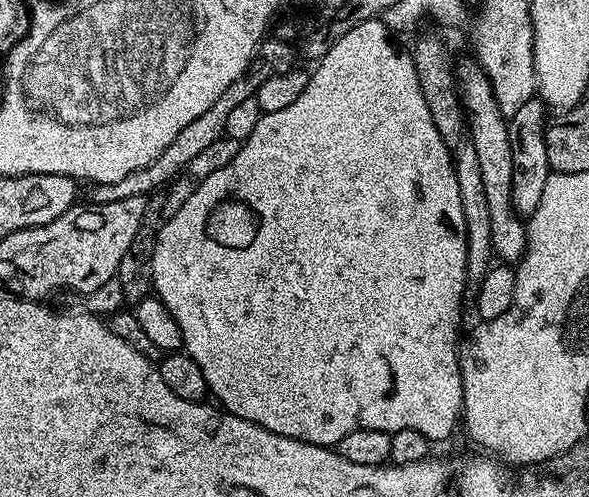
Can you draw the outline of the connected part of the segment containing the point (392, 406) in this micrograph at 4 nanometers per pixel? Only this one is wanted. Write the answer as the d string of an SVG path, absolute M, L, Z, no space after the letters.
M381 18L369 19L352 29L342 31L339 36L335 43L331 42L327 46L325 57L317 60L315 67L318 68L309 72L310 80L308 85L304 85L304 93L300 93L300 97L296 97L296 101L292 101L292 105L287 105L285 109L279 109L277 113L263 113L260 121L256 121L256 129L252 129L252 133L241 144L236 157L233 157L228 165L216 169L208 176L188 197L188 201L184 201L184 205L176 210L175 215L162 223L164 225L159 229L158 236L154 239L154 252L150 255L150 275L154 278L153 294L168 309L168 313L172 313L172 317L176 317L176 325L180 325L185 354L190 355L192 361L196 361L196 365L200 365L200 373L204 373L204 381L209 394L215 395L219 399L215 400L231 415L260 425L277 435L292 437L296 441L328 448L333 448L341 439L348 437L348 433L361 427L391 433L400 429L416 429L416 433L424 433L424 437L428 437L431 441L446 439L453 433L457 423L459 426L462 419L462 374L460 373L458 349L460 336L463 334L462 294L468 290L466 282L468 241L464 225L464 205L460 205L460 185L456 185L452 151L440 137L436 125L432 125L432 113L428 113L424 93L420 93L420 77L416 77L413 54L409 50L401 51L394 44L395 36L385 22Z

